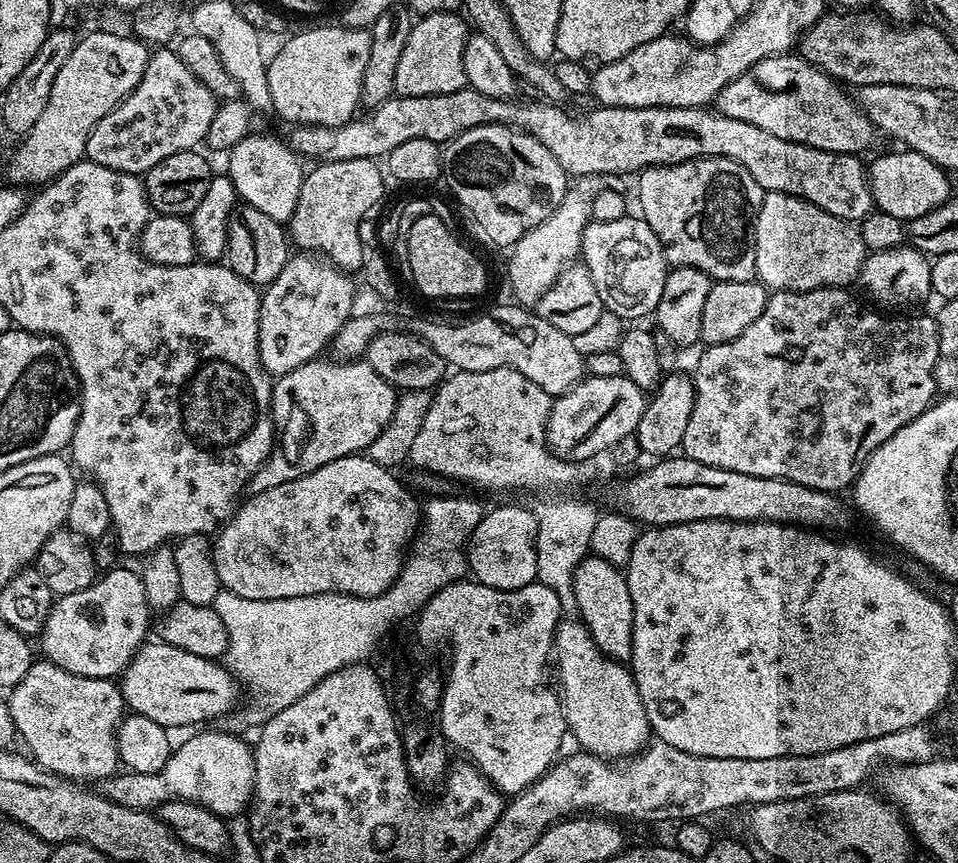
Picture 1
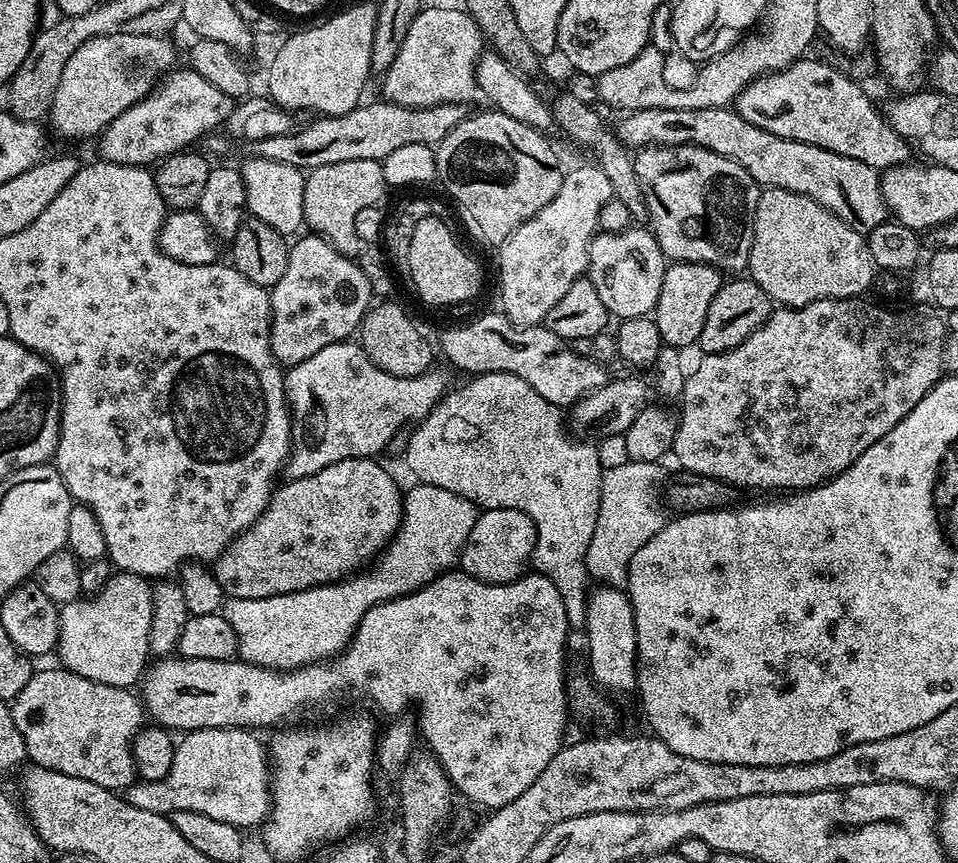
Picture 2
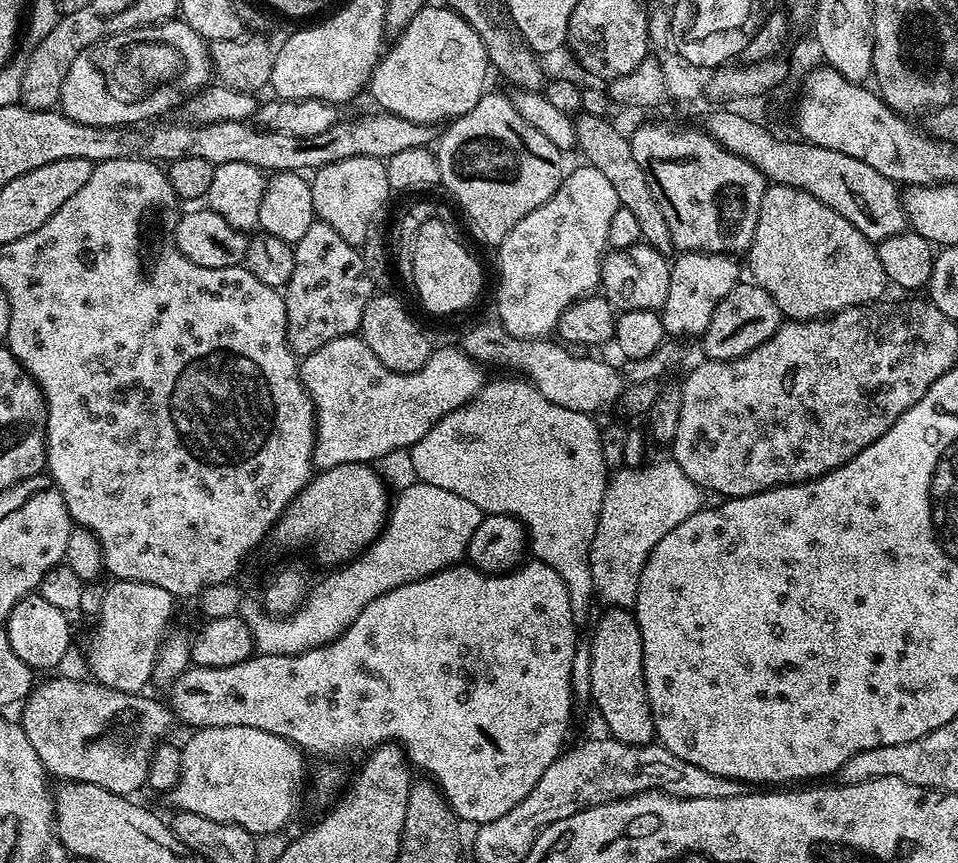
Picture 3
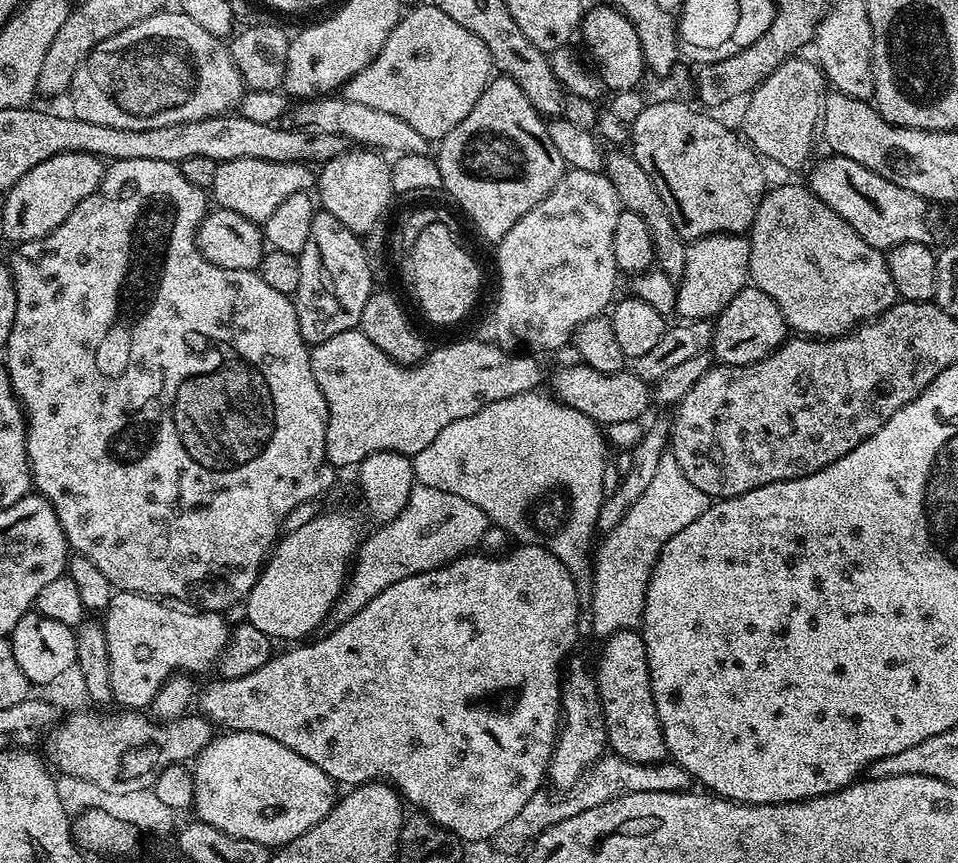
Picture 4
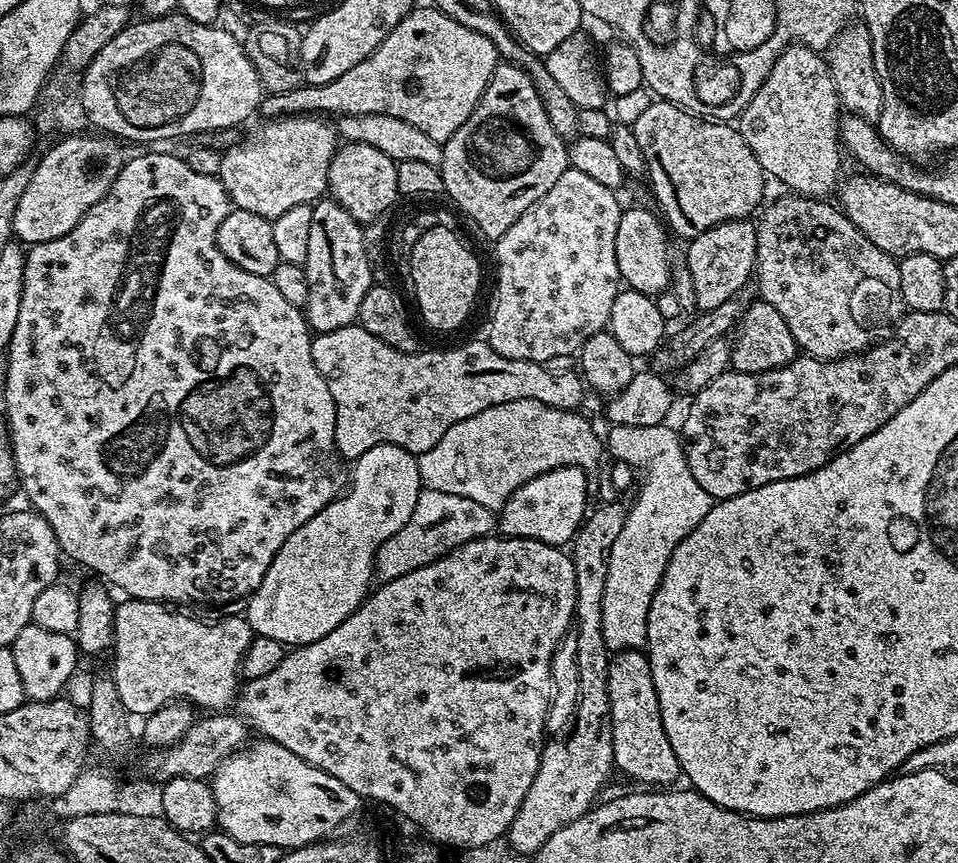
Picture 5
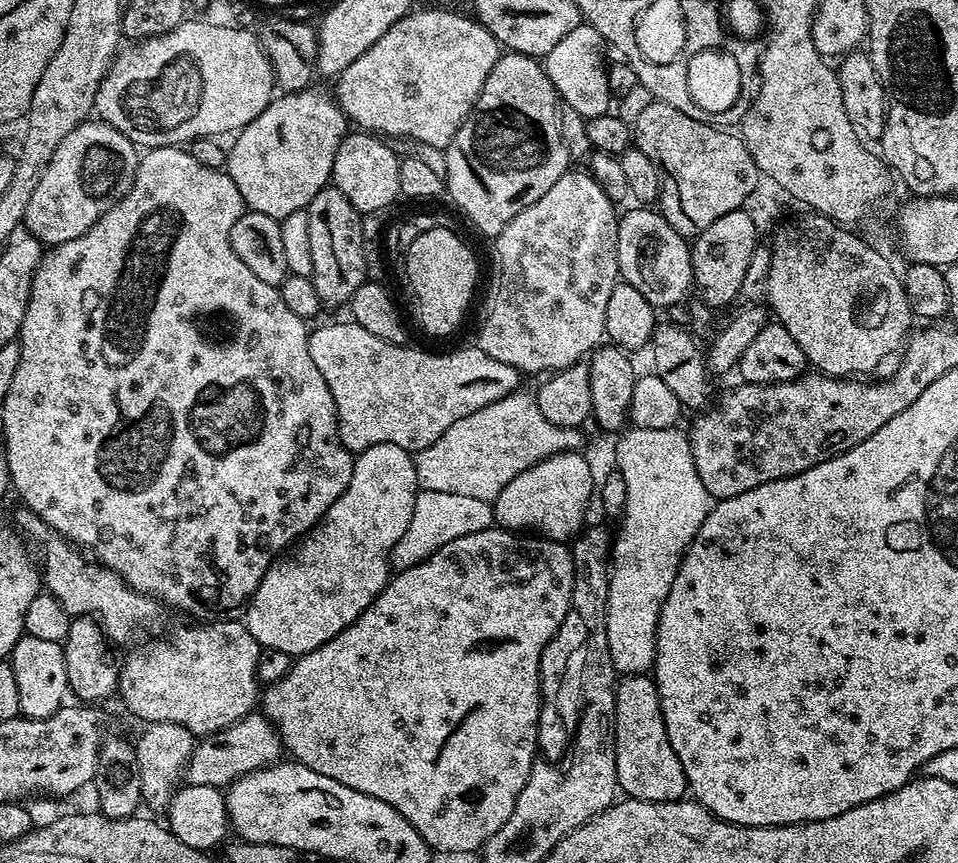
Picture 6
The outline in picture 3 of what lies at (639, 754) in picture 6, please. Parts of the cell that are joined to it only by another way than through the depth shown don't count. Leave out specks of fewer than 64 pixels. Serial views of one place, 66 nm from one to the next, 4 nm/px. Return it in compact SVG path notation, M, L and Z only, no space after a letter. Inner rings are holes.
M609 607L608 612L604 612L600 616L600 621L596 624L596 633L592 636L592 657L588 660L588 684L592 687L592 700L596 703L596 708L600 711L600 716L604 719L604 724L608 727L607 735L613 740L622 742L623 744L650 744L656 740L656 727L654 726L654 718L650 710L650 698L646 694L646 682L644 681L644 655L642 654L642 634L638 630L638 622L635 615L627 608Z

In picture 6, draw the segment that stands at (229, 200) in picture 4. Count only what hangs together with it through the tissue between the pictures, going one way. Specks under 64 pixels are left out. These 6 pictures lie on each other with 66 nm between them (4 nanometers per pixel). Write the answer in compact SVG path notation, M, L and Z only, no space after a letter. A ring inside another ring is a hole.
M284 92L277 95L254 122L235 133L236 140L227 149L228 177L238 186L238 194L242 194L245 209L258 214L270 214L270 218L282 221L290 214L303 212L308 204L324 188L329 187L334 170L334 154L338 154L338 146L342 146L342 138L349 131L350 121L340 105L331 95L324 92Z

